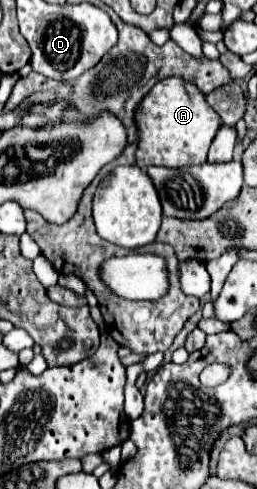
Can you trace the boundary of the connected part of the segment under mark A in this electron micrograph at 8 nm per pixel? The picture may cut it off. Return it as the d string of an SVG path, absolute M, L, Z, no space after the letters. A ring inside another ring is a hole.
M179 77L159 81L151 93L147 93L143 105L139 105L139 149L137 167L147 169L149 165L163 165L171 169L199 165L207 161L207 151L215 133L221 127L221 117L209 107L205 95L195 83Z

